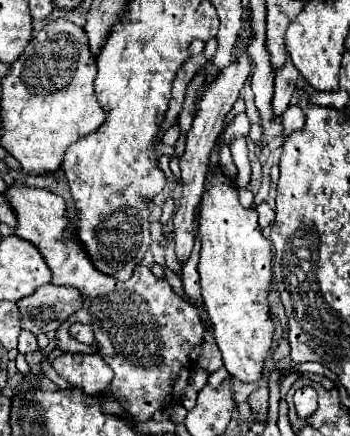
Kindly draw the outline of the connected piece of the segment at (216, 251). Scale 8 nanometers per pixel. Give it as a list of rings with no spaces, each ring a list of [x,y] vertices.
[[[218,169],[216,175],[208,173],[206,179],[206,191],[202,195],[200,203],[200,239],[202,239],[202,251],[200,251],[200,285],[202,285],[202,297],[208,309],[208,315],[214,323],[214,337],[216,345],[222,351],[224,367],[228,373],[242,381],[242,383],[258,383],[262,379],[262,369],[266,359],[270,357],[272,349],[272,337],[274,337],[274,321],[270,317],[270,293],[274,289],[272,283],[272,245],[262,235],[262,229],[258,225],[258,215],[254,209],[244,209],[238,201],[236,185],[224,177],[224,173]]]

